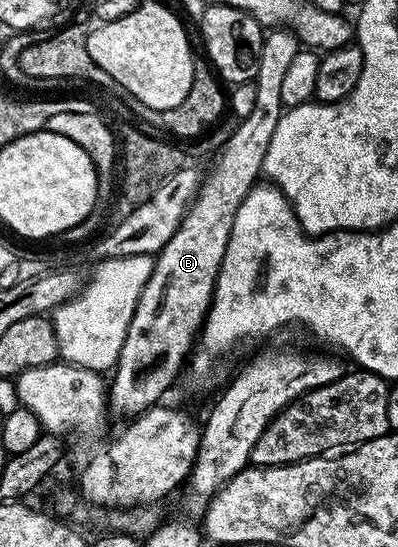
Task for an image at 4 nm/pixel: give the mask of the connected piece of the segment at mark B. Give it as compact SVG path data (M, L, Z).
M276 28L264 35L261 62L253 81L257 90L253 110L249 118L236 123L229 142L225 142L214 157L211 173L202 177L199 190L173 238L169 238L154 257L153 274L149 274L149 282L145 282L145 290L141 290L137 310L133 310L133 322L129 322L119 361L109 380L112 413L124 412L127 418L134 418L148 412L174 386L179 371L182 368L184 371L215 299L215 283L225 258L233 218L237 218L241 202L260 179L273 130L277 130L277 122L284 114L281 82L299 51L300 42L288 29Z

